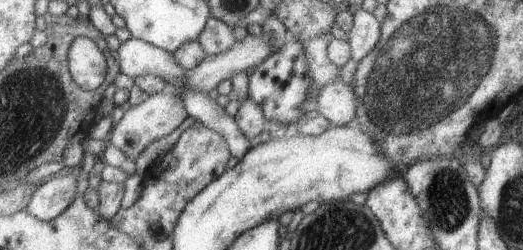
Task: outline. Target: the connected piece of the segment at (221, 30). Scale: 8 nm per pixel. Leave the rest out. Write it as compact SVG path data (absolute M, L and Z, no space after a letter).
M209 16L196 41L202 46L206 56L218 55L234 45L236 40L232 35L232 28Z

